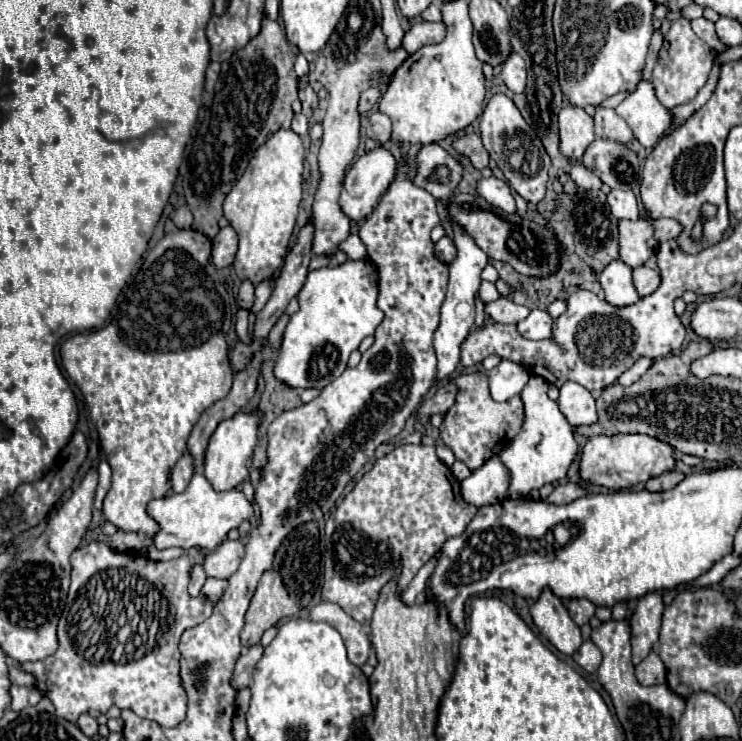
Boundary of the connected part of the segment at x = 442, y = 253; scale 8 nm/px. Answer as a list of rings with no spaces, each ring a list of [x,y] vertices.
[[[443,236],[437,244],[435,244],[435,256],[441,260],[441,262],[445,262],[445,264],[449,264],[449,262],[453,262],[453,256],[457,254],[457,250],[455,250],[455,244],[453,244],[453,240],[449,238],[449,236]]]

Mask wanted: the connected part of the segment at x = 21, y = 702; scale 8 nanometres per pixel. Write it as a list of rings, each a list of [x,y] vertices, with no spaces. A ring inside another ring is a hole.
[[[11,686],[11,708],[15,712],[21,712],[23,708],[35,706],[43,698],[43,692],[39,692],[35,686]]]

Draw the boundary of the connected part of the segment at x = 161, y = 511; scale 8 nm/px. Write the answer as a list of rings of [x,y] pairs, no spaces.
[[[195,472],[185,492],[181,494],[171,492],[163,498],[151,500],[147,506],[147,512],[161,526],[161,530],[153,536],[153,542],[159,550],[173,548],[173,546],[181,546],[181,548],[197,546],[211,552],[223,542],[227,532],[231,528],[237,528],[243,520],[249,520],[251,524],[255,524],[253,504],[245,498],[241,490],[233,488],[233,490],[217,492],[213,490],[209,480],[201,472]]]

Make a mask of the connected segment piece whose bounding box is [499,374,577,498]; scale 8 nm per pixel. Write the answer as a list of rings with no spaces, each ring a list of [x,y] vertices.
[[[531,374],[527,386],[521,392],[525,404],[525,422],[515,440],[499,454],[501,462],[509,470],[509,498],[527,496],[531,490],[541,488],[549,482],[559,482],[567,476],[571,462],[577,456],[577,442],[573,438],[573,426],[567,422],[557,402],[547,396],[547,382],[541,376]]]

